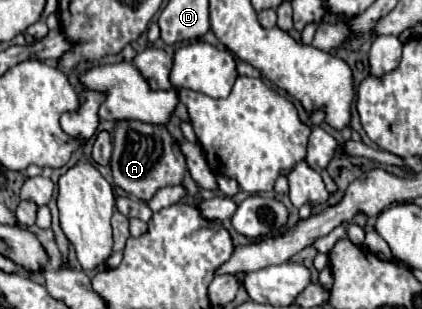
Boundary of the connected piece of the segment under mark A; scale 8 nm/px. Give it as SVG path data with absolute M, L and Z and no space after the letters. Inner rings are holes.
M119 120L115 122L115 128L111 132L111 170L113 170L113 182L123 188L127 194L139 198L139 200L151 200L151 196L165 186L175 186L183 182L185 174L185 160L183 152L179 150L179 144L173 140L173 136L167 132L165 126L145 124L139 120Z

